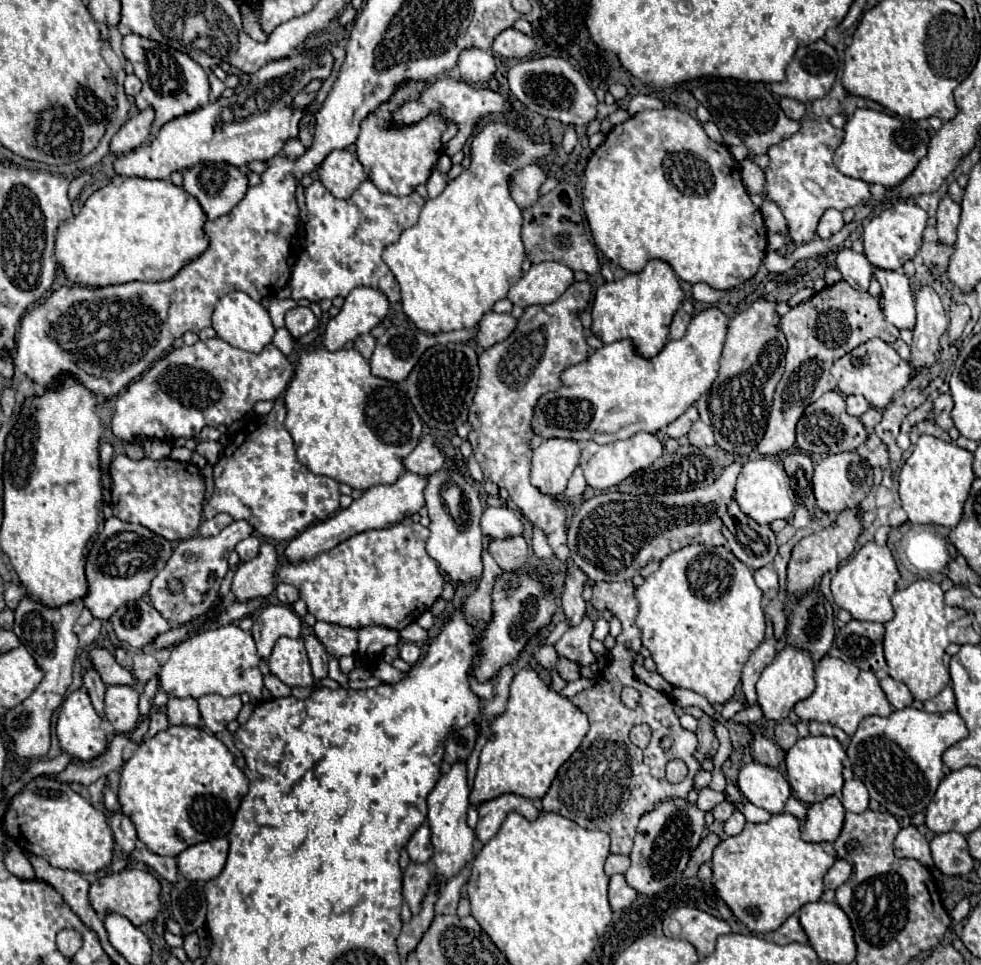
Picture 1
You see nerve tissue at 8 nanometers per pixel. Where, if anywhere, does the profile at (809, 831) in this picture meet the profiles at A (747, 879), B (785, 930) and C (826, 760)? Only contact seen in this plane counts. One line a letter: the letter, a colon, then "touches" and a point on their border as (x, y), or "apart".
A: touches (805, 839)
B: apart
C: touches (823, 799)

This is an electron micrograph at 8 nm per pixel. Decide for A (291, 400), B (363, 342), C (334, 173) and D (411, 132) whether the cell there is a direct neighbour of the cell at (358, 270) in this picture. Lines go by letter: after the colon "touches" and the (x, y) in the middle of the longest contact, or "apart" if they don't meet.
A: apart
B: apart
C: touches (332, 193)
D: touches (388, 193)

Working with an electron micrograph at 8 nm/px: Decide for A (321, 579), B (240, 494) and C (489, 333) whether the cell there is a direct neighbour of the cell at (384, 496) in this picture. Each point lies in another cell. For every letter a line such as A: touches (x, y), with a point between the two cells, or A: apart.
A: touches (339, 543)
B: touches (313, 523)
C: apart

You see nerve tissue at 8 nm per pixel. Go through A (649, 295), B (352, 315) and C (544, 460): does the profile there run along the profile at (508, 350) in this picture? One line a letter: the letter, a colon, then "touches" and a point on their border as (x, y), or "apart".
A: touches (592, 298)
B: apart
C: touches (536, 485)

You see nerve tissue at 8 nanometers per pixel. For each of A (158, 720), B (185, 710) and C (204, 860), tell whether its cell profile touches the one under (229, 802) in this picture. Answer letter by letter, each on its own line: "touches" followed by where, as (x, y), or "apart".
A: touches (158, 732)
B: touches (185, 725)
C: touches (199, 843)

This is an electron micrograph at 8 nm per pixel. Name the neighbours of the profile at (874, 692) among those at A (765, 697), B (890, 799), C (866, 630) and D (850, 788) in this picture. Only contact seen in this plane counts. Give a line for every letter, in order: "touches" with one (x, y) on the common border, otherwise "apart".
A: touches (812, 692)
B: touches (870, 715)
C: touches (860, 668)
D: apart

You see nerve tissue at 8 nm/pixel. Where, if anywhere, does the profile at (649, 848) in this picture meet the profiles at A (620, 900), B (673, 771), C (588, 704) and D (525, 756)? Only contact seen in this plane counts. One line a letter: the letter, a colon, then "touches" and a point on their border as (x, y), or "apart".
A: touches (629, 885)
B: apart
C: touches (646, 814)
D: apart

